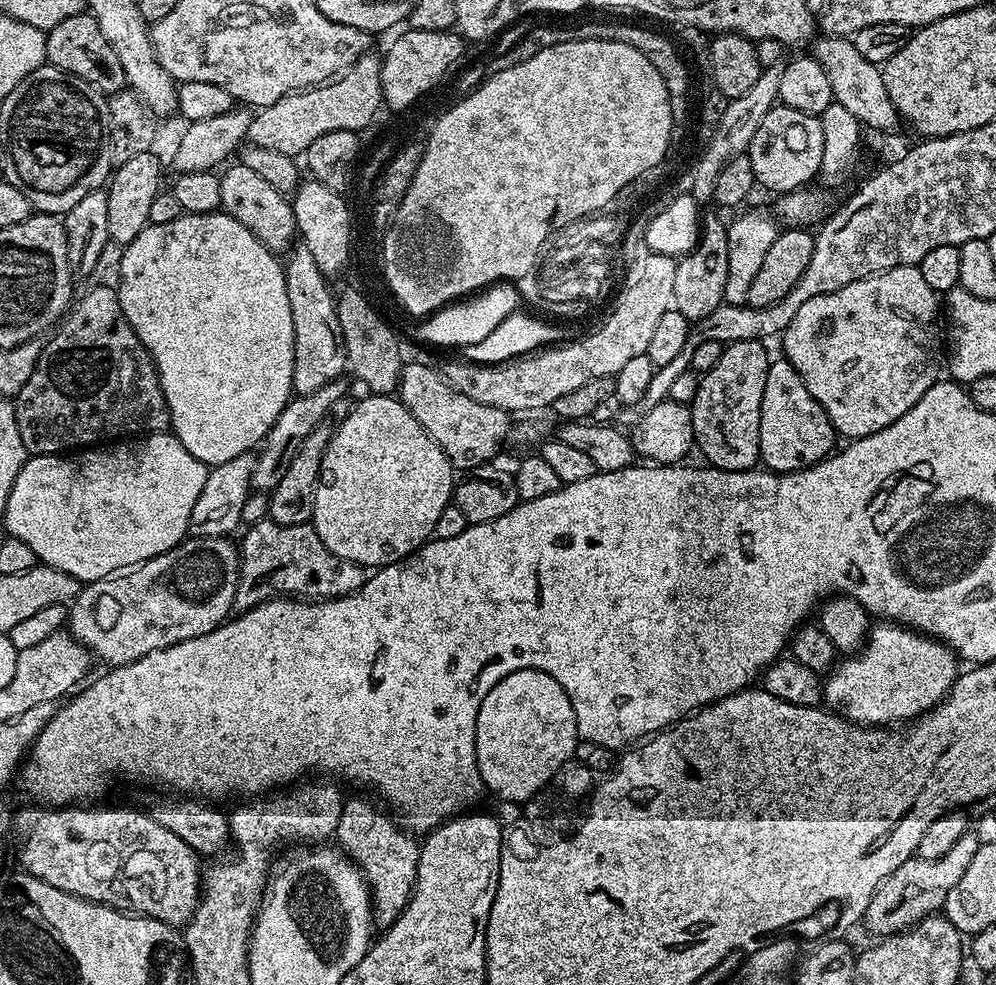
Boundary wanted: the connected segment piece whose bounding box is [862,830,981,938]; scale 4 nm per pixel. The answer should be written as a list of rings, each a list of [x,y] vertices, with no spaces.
[[[969,830],[962,834],[962,838],[958,838],[957,844],[947,854],[942,854],[942,858],[913,858],[902,862],[902,866],[898,866],[894,874],[890,874],[880,883],[874,898],[870,898],[870,906],[862,921],[863,927],[868,927],[876,938],[897,936],[898,933],[913,928],[925,916],[937,915],[944,907],[946,894],[950,894],[954,886],[958,886],[958,878],[966,874],[966,866],[970,866],[970,861],[974,859],[974,854],[978,854],[980,845],[975,831]]]

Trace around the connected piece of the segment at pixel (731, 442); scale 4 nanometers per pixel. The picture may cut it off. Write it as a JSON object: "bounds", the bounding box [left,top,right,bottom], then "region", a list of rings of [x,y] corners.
{"bounds":[691,340,770,472],"region":[[[760,340],[734,341],[714,362],[708,372],[700,376],[700,385],[691,402],[694,422],[695,447],[705,456],[707,463],[724,472],[751,472],[761,463],[760,458],[760,415],[762,414],[762,390],[766,390],[766,374],[770,355]]]}

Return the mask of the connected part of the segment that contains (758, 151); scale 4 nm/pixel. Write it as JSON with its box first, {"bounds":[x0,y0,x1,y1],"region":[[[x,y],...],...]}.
{"bounds":[746,106,823,194],"region":[[[774,106],[766,118],[762,118],[762,126],[758,126],[754,142],[750,142],[746,154],[750,158],[750,166],[754,166],[757,185],[761,189],[769,188],[772,194],[783,194],[811,185],[812,179],[819,177],[823,153],[820,117],[802,114],[802,110]]]}

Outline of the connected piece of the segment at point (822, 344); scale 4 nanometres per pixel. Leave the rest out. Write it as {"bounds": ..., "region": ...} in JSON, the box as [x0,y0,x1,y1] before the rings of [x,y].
{"bounds":[782,265,946,441],"region":[[[900,265],[894,269],[887,269],[885,272],[864,277],[860,281],[850,282],[848,286],[834,290],[833,293],[820,294],[816,298],[810,299],[799,307],[798,314],[786,326],[782,333],[782,340],[784,340],[783,359],[789,360],[794,366],[794,370],[798,370],[802,382],[806,382],[806,390],[810,390],[810,394],[814,394],[814,398],[820,403],[822,410],[826,410],[837,433],[841,437],[848,436],[844,438],[849,441],[873,436],[878,434],[878,430],[898,422],[898,418],[902,418],[902,414],[906,414],[906,410],[910,410],[910,406],[914,406],[914,402],[918,402],[918,398],[922,398],[922,394],[928,393],[930,386],[936,385],[937,380],[941,379],[942,369],[946,364],[946,340],[942,335],[942,300],[934,290],[930,290],[928,283],[922,279],[922,270],[917,265]]]}

